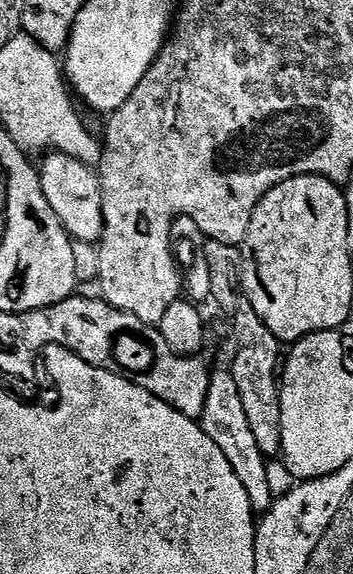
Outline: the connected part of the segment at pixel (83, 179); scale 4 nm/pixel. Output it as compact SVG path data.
M48 153L39 166L43 194L72 239L98 243L104 232L103 186L98 173L68 155Z

